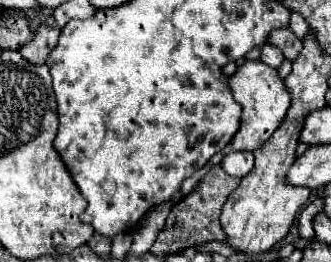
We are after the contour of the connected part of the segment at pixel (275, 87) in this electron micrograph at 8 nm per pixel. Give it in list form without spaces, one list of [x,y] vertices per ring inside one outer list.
[[[250,60],[250,62],[244,62],[242,66],[238,66],[238,70],[228,78],[228,86],[230,86],[230,92],[234,94],[236,102],[242,106],[242,116],[240,116],[240,130],[234,134],[234,138],[226,144],[224,150],[220,150],[218,154],[214,154],[208,164],[200,170],[196,170],[190,178],[186,178],[180,186],[180,194],[186,196],[194,190],[196,182],[200,182],[200,178],[216,164],[222,162],[222,158],[230,152],[236,152],[236,150],[256,150],[256,146],[262,146],[276,130],[276,126],[280,126],[280,122],[284,120],[284,114],[288,110],[288,90],[284,90],[284,82],[282,78],[276,74],[276,70],[264,66],[264,62],[260,60]]]

